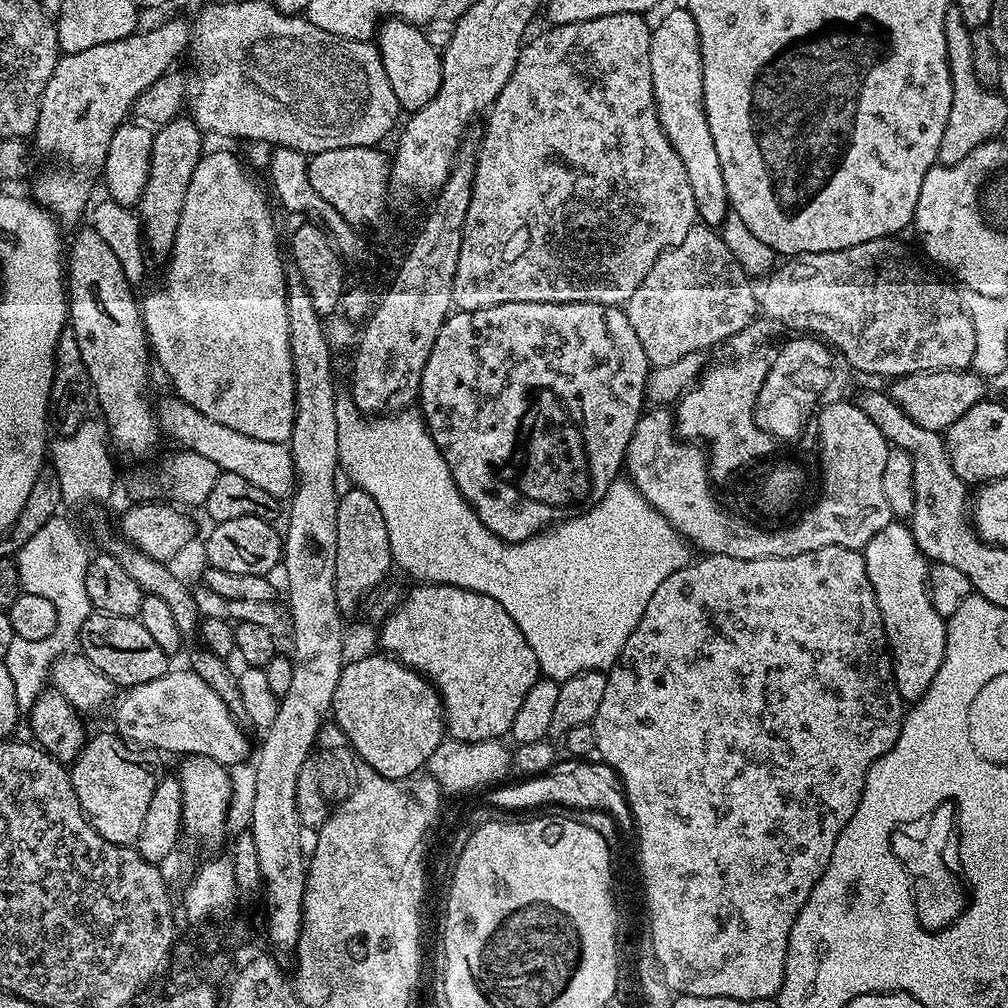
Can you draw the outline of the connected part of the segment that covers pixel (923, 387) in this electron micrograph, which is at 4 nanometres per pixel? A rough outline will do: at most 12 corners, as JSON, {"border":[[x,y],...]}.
{"border":[[971,370],[906,372],[892,400],[943,433],[985,399]]}

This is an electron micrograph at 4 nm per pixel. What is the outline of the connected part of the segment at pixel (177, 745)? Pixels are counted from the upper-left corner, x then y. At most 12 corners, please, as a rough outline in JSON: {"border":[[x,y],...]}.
{"border":[[191,670],[125,691],[115,731],[141,748],[248,756],[241,721]]}

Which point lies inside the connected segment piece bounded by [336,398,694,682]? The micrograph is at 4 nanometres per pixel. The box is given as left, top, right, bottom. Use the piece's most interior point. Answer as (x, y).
(577, 590)

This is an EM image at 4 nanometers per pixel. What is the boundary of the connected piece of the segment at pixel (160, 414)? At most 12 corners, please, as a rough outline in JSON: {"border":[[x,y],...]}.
{"border":[[175,394],[154,411],[163,435],[284,502],[296,486],[287,443],[262,442]]}

